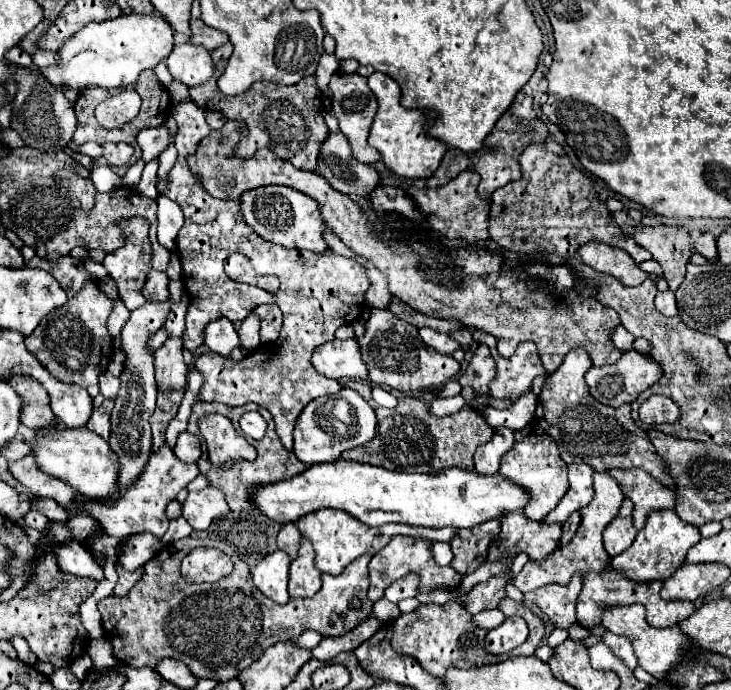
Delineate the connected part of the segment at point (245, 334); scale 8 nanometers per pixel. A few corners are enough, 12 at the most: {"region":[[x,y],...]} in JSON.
{"region":[[251,311],[239,327],[245,347],[259,347],[259,319]]}

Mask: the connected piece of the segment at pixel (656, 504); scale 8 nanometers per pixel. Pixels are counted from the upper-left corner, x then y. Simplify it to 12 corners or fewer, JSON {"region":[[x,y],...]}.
{"region":[[643,469],[607,471],[635,505],[633,523],[673,509],[675,493]]}

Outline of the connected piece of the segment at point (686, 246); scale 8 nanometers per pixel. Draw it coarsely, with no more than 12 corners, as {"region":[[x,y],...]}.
{"region":[[613,221],[663,267],[671,291],[685,277],[693,245],[681,227],[635,225]]}

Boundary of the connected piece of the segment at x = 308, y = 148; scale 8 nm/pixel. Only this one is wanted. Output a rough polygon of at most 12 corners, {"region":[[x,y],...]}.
{"region":[[215,75],[189,89],[201,109],[247,123],[239,155],[267,147],[315,171],[329,129],[315,75],[291,87],[261,81],[225,97]]}

